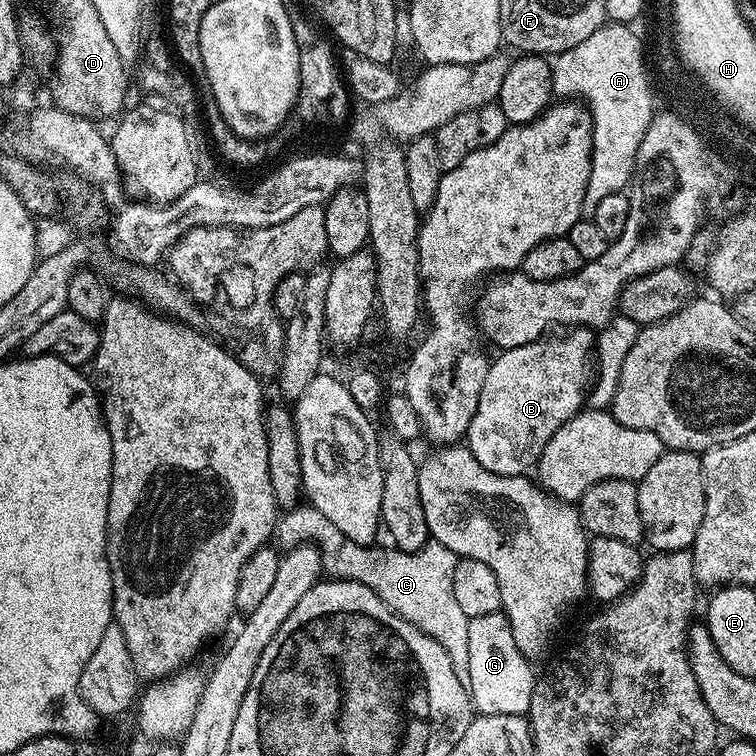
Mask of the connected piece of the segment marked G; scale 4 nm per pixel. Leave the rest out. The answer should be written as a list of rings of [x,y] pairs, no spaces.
[[[496,613],[474,616],[468,622],[470,649],[470,682],[466,686],[472,707],[479,715],[514,714],[524,716],[530,706],[536,685],[533,666],[514,642],[513,631],[506,617]]]

